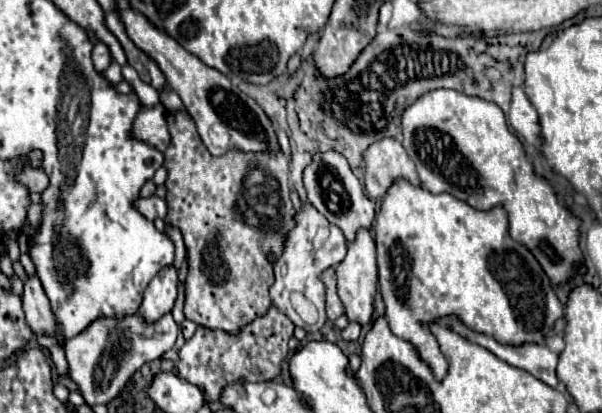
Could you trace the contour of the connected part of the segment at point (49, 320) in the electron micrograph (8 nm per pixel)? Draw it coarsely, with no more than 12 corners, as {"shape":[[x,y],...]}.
{"shape":[[37,277],[25,283],[25,321],[35,335],[63,347],[59,323]]}

